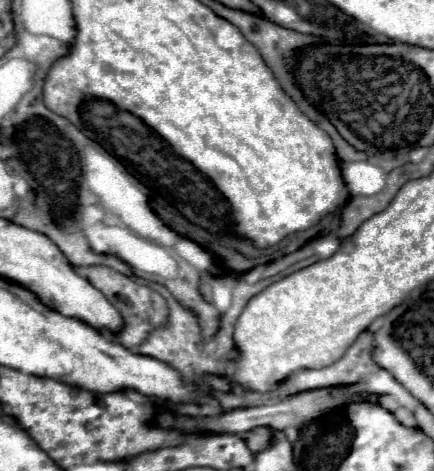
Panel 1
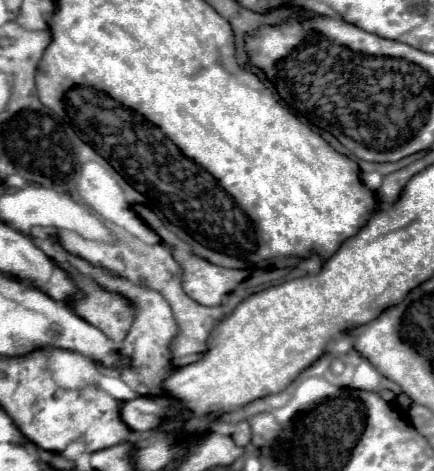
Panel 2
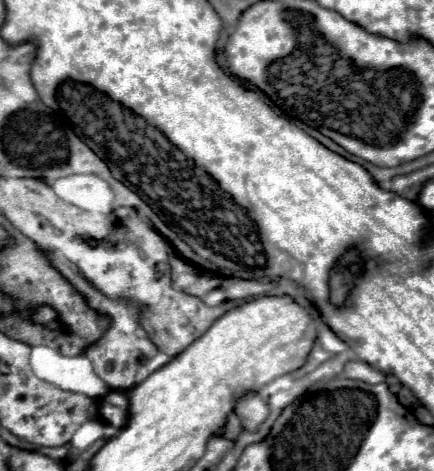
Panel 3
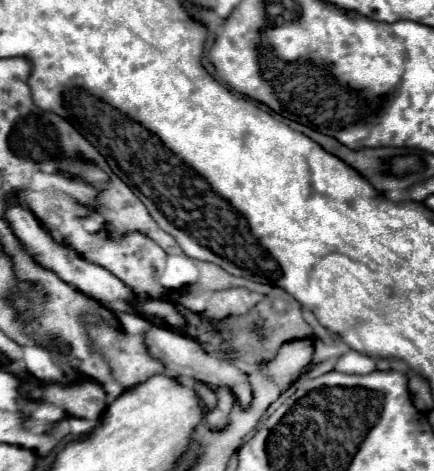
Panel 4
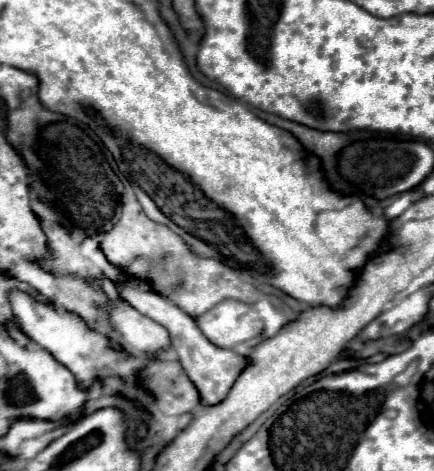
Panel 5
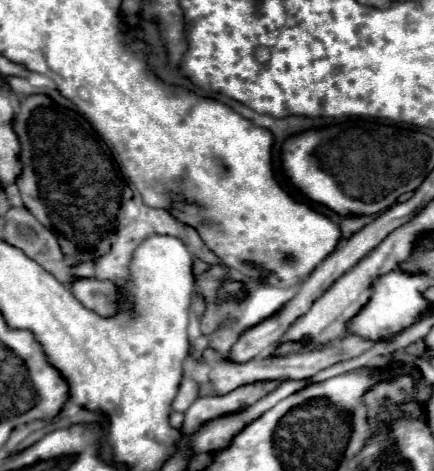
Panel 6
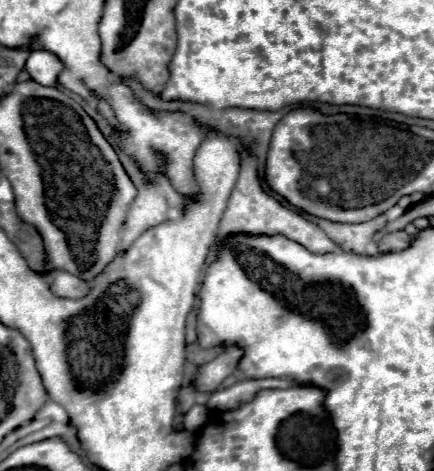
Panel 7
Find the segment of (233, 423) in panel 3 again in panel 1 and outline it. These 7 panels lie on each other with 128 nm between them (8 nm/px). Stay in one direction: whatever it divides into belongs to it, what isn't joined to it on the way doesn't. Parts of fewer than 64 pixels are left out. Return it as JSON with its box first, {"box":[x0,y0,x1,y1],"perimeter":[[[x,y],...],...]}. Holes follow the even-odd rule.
{"box":[244,428,272,452],"perimeter":[[[252,428],[248,432],[244,432],[244,442],[248,444],[248,448],[252,448],[252,452],[260,452],[260,448],[264,448],[264,444],[268,444],[268,436],[272,436],[272,432],[268,428]]]}

